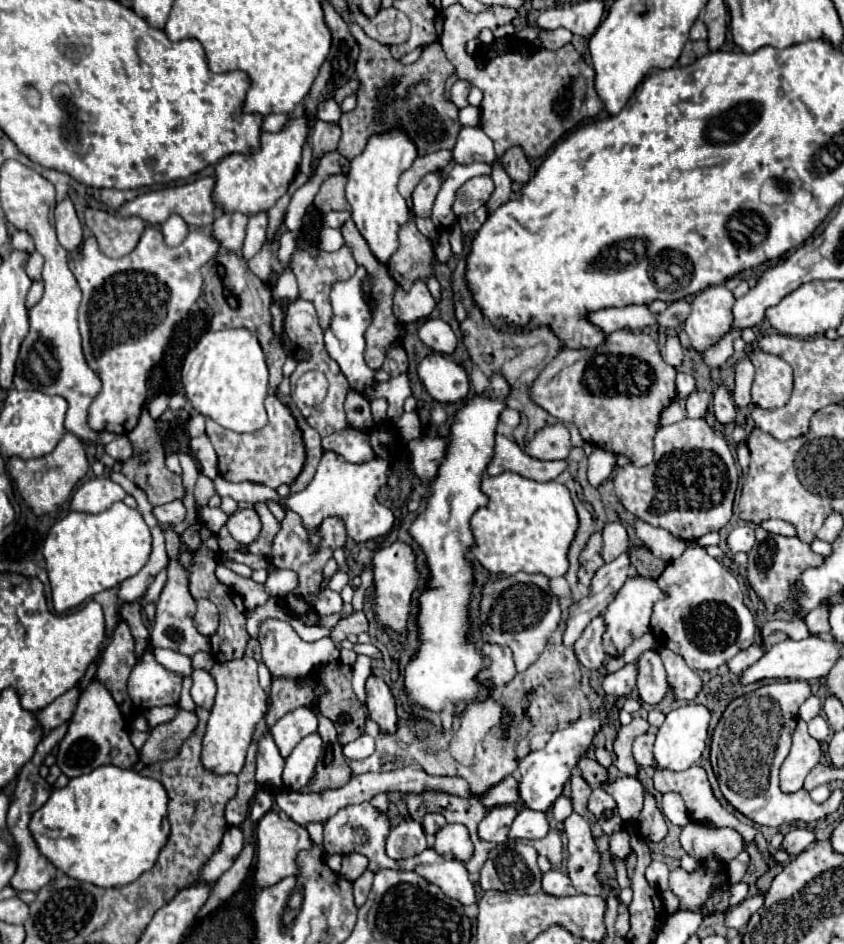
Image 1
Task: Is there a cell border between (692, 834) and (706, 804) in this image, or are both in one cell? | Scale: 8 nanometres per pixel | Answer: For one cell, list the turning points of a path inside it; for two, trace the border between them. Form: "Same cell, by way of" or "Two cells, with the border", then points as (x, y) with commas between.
Two cells, with the border (693, 821), (714, 828), (720, 828), (723, 825), (732, 827), (741, 833), (748, 846)

